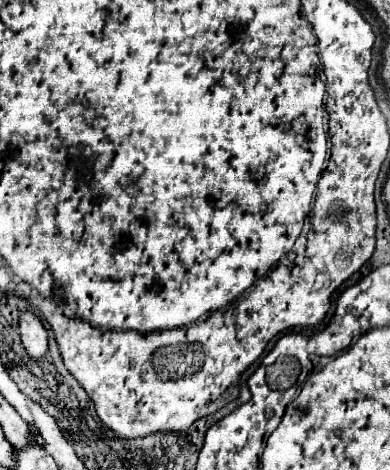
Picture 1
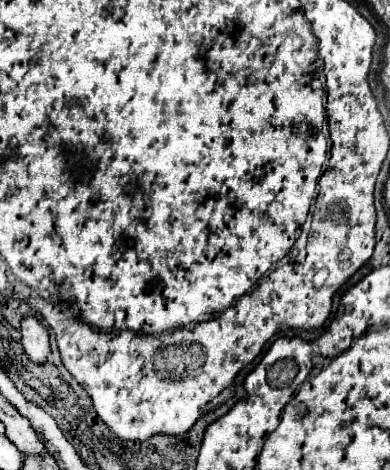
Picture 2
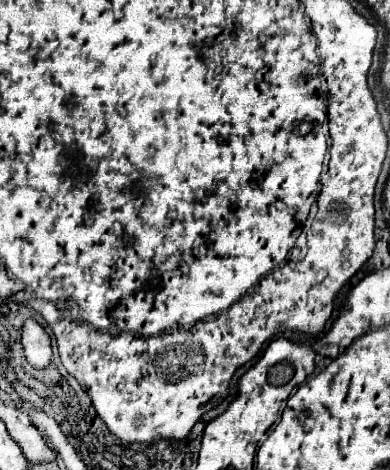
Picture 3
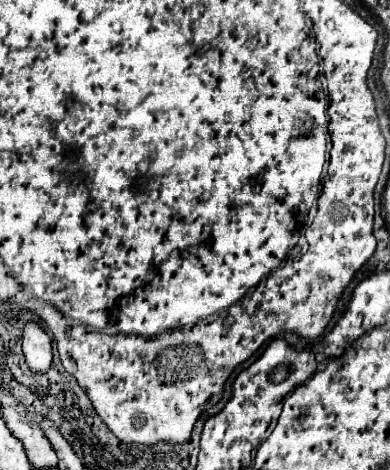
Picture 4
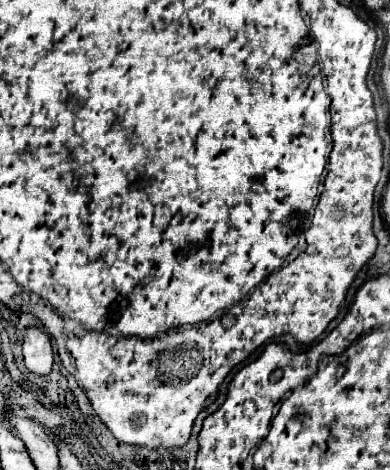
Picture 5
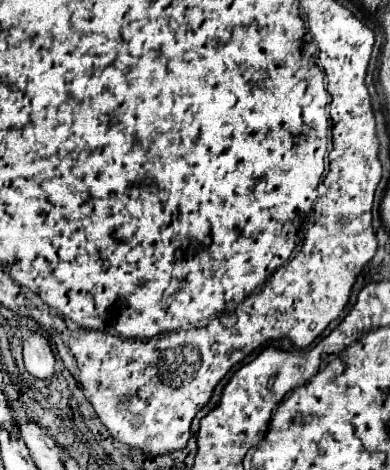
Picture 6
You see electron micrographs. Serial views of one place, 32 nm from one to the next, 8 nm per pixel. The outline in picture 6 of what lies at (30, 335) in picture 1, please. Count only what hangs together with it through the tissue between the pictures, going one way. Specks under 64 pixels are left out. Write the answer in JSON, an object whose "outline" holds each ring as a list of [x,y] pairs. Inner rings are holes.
{"outline":[[[32,334],[24,342],[24,366],[28,374],[32,374],[38,380],[50,380],[54,376],[56,358],[52,354],[52,348],[48,340],[42,334]]]}

